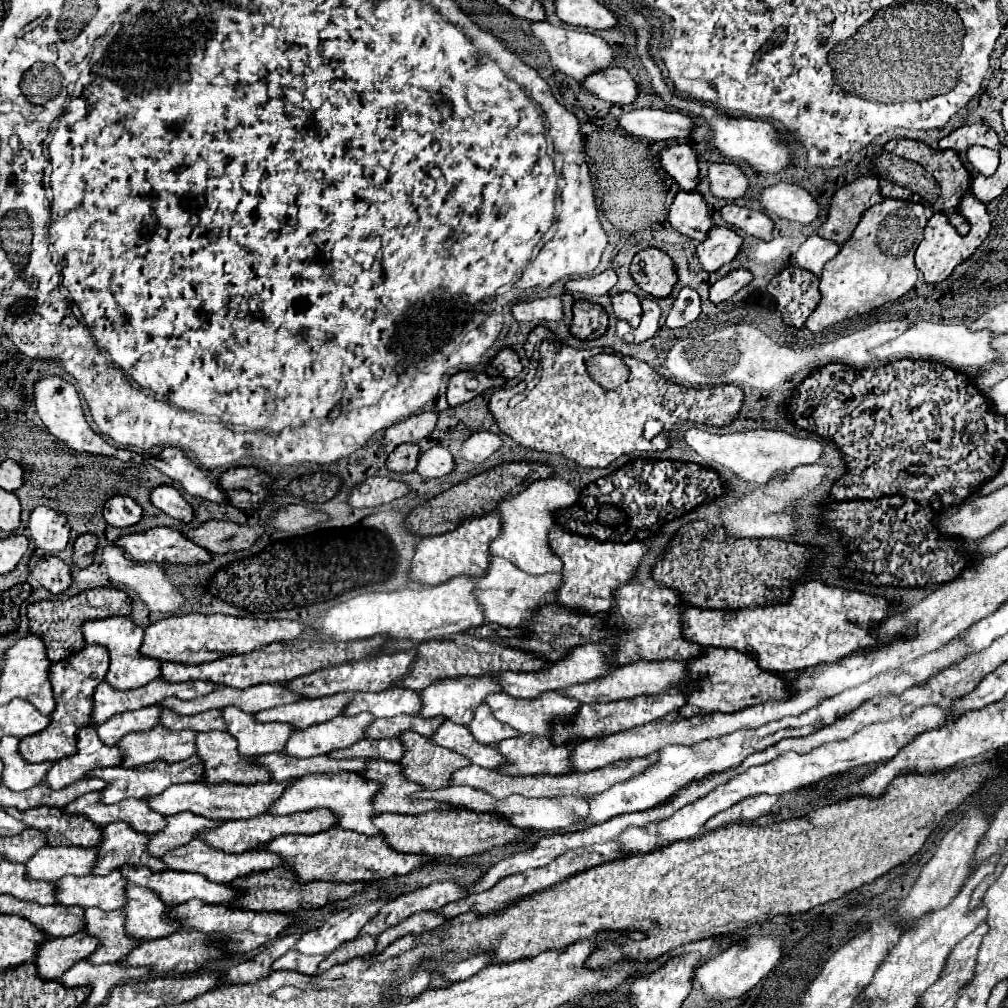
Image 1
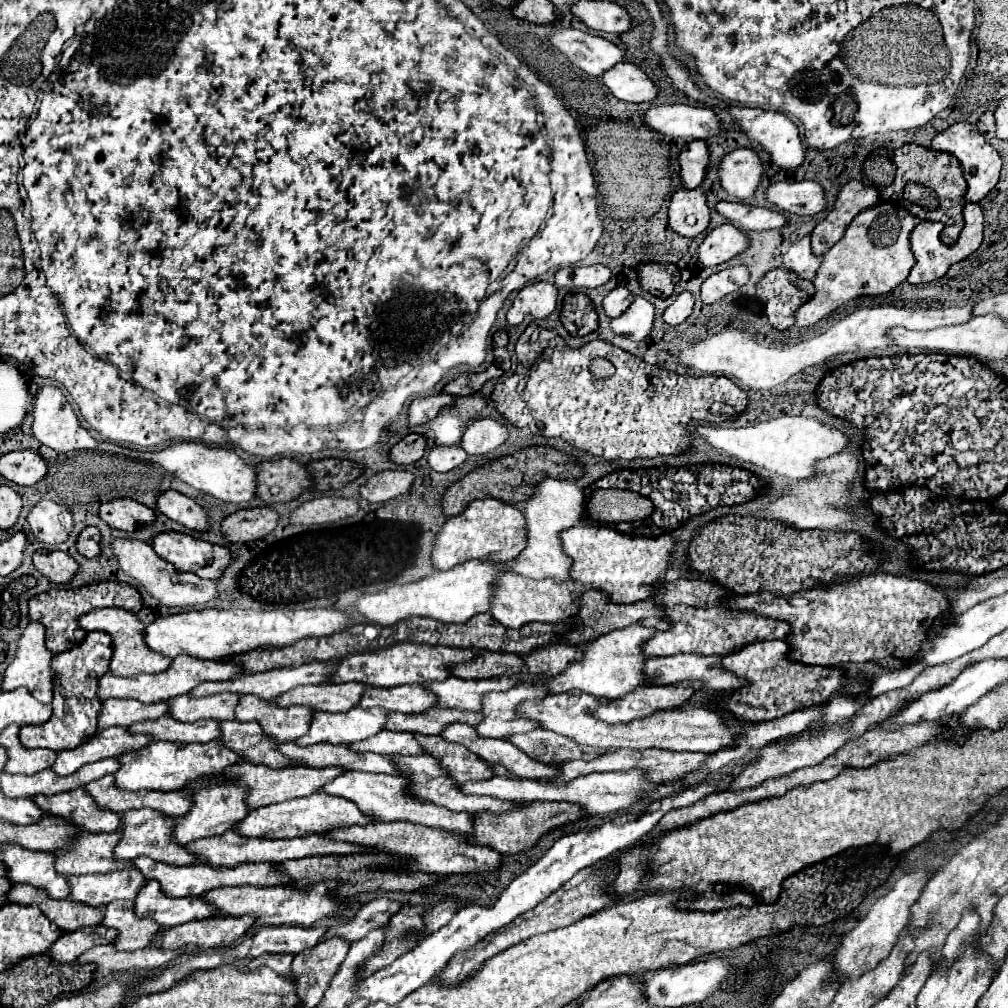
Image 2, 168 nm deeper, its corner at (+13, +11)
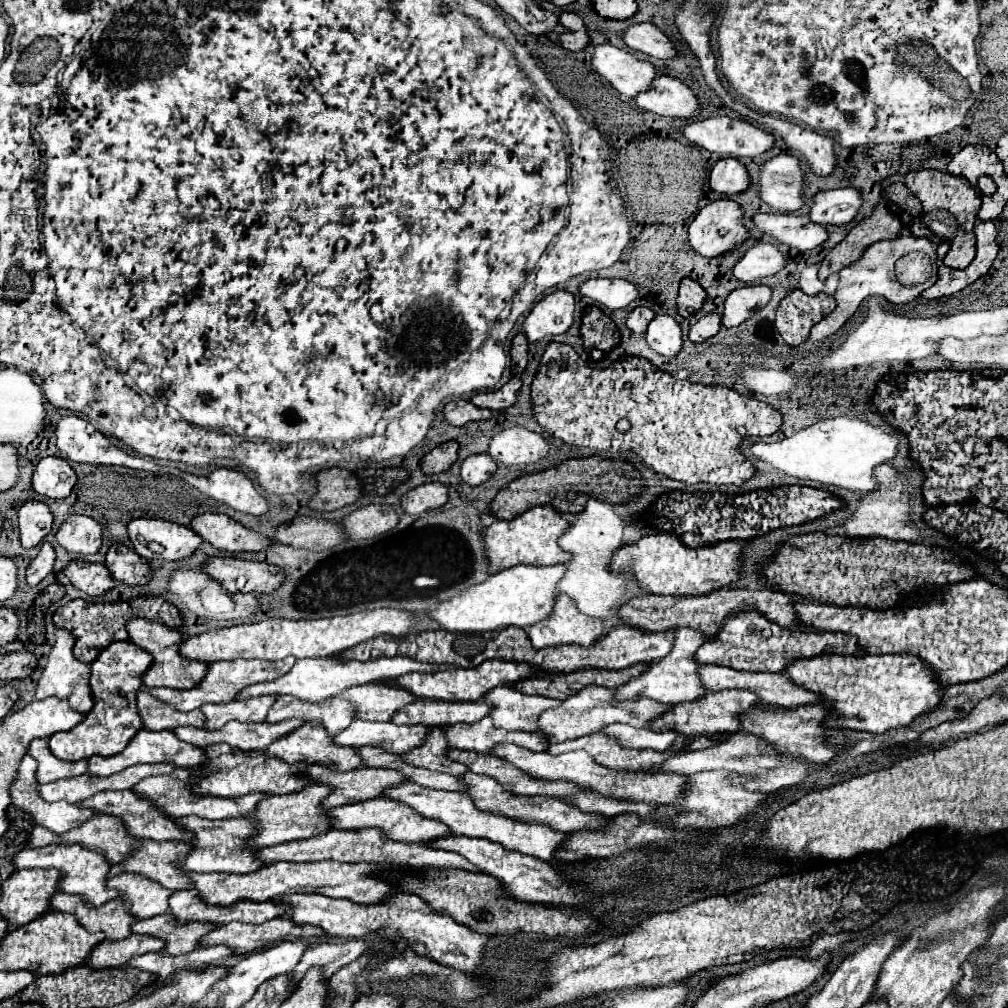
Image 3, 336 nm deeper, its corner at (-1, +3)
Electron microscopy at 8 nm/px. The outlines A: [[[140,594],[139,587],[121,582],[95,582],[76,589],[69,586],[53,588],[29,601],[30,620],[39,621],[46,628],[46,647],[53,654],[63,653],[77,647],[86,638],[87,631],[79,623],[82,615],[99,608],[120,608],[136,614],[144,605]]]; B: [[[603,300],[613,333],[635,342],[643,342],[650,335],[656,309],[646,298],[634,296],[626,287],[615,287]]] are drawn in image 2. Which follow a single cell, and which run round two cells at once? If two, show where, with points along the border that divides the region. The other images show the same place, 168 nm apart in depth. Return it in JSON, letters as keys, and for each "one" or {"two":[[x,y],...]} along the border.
{"A":"one","B":{"two":[[635,296],[627,309],[611,320]]}}

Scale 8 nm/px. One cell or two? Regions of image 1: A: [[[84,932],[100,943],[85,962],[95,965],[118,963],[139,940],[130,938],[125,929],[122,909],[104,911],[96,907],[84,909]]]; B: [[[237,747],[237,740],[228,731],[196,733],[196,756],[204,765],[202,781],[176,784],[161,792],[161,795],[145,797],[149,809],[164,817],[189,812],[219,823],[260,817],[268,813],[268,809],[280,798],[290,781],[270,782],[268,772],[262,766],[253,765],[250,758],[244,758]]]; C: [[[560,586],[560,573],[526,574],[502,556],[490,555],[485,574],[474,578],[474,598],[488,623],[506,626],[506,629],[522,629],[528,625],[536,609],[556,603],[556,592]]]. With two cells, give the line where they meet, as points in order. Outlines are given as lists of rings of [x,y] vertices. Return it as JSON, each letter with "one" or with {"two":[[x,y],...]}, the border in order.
{"A":"one","B":{"two":[[201,781],[205,783],[223,781],[269,782]]},"C":"one"}

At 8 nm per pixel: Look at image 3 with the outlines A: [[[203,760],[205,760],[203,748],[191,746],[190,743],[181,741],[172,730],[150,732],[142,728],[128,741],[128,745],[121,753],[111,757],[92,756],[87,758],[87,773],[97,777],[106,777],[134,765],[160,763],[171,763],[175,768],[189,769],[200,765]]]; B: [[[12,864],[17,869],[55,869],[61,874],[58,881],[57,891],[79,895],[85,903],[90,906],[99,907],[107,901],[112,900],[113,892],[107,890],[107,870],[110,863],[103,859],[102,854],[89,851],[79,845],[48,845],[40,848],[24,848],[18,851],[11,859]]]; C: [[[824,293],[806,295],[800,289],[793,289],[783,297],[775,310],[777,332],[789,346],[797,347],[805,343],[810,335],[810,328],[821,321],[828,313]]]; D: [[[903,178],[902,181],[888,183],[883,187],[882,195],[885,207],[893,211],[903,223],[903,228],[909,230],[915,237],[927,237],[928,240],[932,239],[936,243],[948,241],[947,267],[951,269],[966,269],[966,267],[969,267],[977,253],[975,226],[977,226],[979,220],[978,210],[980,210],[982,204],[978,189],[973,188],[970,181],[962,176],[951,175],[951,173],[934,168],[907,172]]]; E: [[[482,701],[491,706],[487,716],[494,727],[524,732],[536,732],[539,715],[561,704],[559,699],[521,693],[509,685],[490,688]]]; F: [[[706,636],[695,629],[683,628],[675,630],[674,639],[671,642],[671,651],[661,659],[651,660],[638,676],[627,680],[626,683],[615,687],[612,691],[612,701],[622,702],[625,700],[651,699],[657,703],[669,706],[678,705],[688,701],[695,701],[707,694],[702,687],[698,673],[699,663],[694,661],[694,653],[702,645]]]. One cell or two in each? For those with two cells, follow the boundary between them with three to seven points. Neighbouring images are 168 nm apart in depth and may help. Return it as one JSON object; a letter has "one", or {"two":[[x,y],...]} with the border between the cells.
{"A":"one","B":"one","C":"one","D":"one","E":"one","F":"one"}

